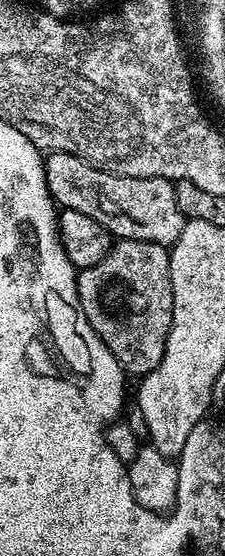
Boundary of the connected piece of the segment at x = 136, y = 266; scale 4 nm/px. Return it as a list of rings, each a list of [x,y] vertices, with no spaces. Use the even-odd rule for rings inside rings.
[[[118,240],[102,259],[77,275],[78,305],[83,316],[127,375],[145,376],[160,364],[164,356],[166,332],[170,329],[169,269],[170,252],[167,247],[155,242]]]

